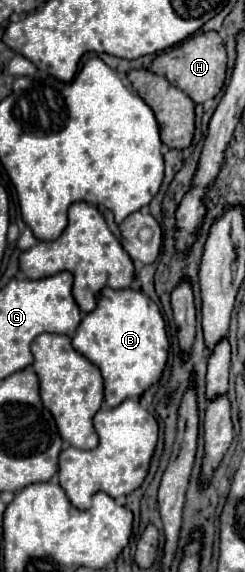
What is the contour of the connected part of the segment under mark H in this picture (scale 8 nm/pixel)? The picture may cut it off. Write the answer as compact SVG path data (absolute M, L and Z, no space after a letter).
M204 32L204 34L194 34L192 38L184 40L180 46L174 46L172 50L166 50L158 54L150 66L150 70L158 76L164 76L172 86L180 88L186 92L192 102L202 104L214 96L224 86L226 78L226 48L218 32Z

